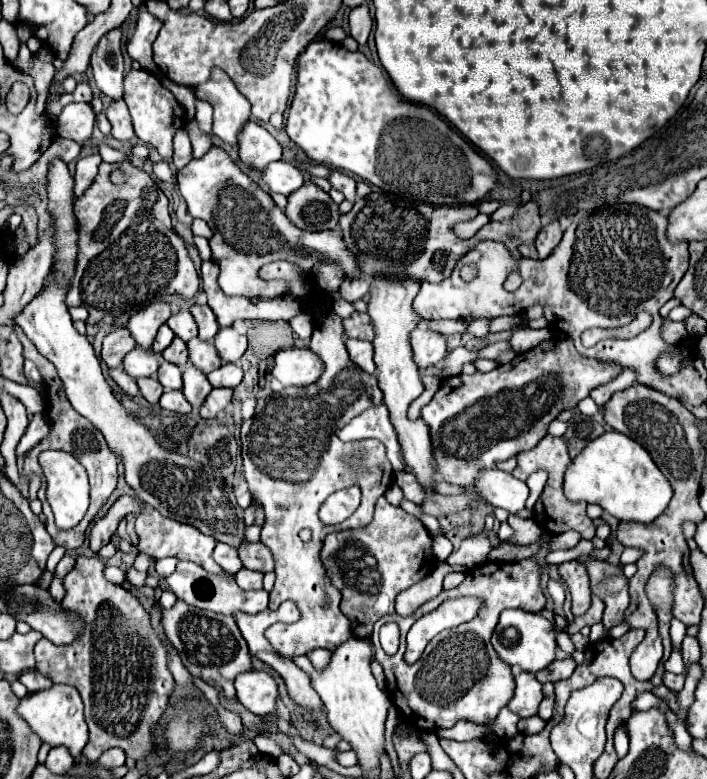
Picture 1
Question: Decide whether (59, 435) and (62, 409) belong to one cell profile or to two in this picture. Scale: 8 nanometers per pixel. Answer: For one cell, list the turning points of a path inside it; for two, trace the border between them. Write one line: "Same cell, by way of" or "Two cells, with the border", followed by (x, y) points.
Same cell, by way of (65, 422)

